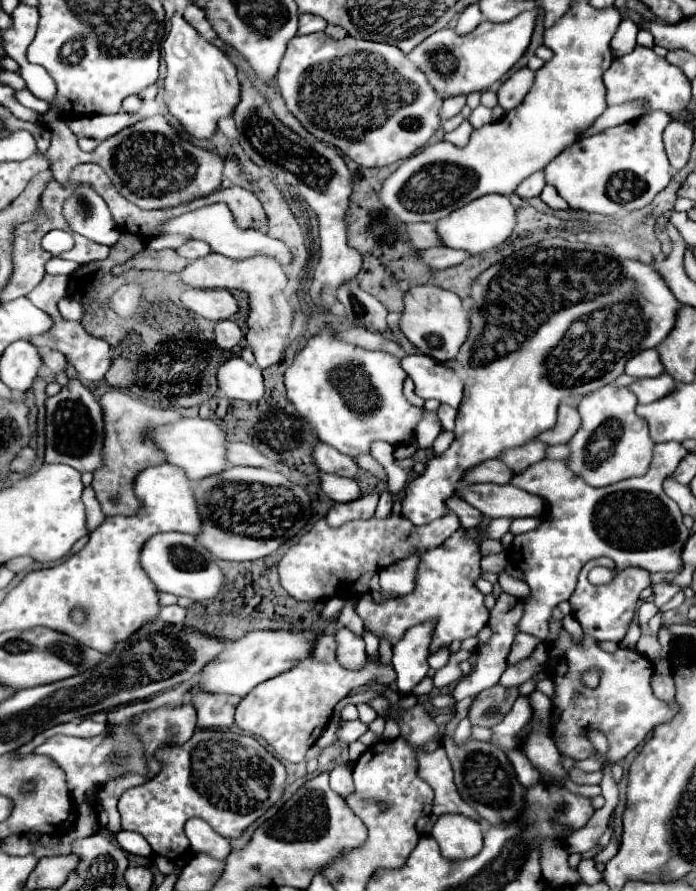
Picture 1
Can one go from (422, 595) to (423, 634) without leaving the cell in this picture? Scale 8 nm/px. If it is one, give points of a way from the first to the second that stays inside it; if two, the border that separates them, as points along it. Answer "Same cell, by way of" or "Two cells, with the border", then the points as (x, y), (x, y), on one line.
Two cells, with the border (393, 645), (403, 637), (403, 634), (409, 628), (412, 628), (412, 625), (436, 618), (437, 625), (430, 647), (432, 653)

